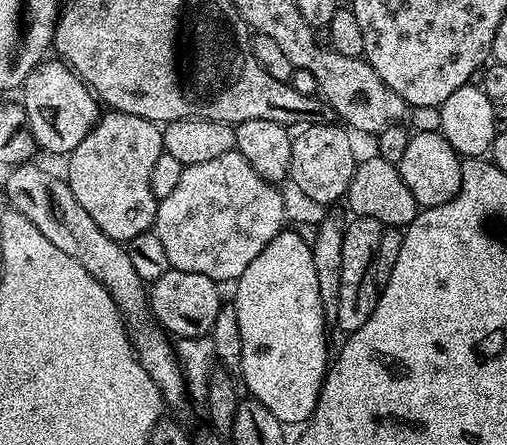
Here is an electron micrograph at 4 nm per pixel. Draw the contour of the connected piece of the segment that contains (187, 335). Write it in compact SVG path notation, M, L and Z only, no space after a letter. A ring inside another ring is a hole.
M171 268L157 278L149 288L149 311L156 324L175 338L196 340L210 333L221 307L220 285L213 278L188 270Z

